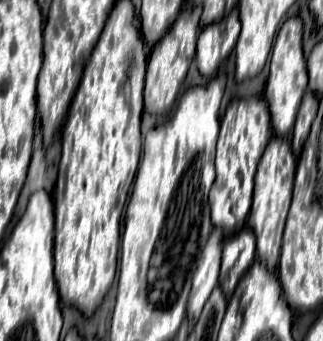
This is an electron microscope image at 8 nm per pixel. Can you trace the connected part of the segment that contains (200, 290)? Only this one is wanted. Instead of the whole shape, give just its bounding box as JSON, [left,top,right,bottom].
[187,228,223,322]

